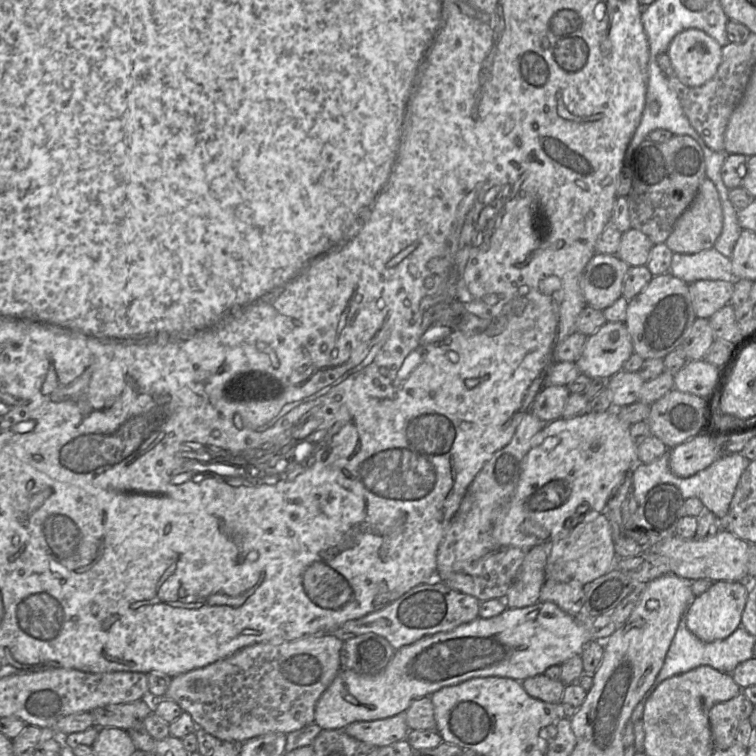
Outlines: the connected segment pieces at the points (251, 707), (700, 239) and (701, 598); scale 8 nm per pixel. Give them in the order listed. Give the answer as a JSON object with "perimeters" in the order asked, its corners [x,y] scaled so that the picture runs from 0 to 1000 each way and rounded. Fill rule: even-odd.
{"perimeters":[[[[422,837],[418,840],[407,840],[384,849],[347,849],[335,852],[313,861],[303,869],[229,896],[217,922],[231,927],[242,940],[249,942],[261,962],[267,962],[272,968],[291,979],[316,980],[323,983],[329,978],[353,970],[373,968],[381,971],[415,956],[417,935],[422,923],[451,886],[450,861],[454,856],[454,851],[452,845],[438,837]]],[[[934,235],[925,247],[919,263],[894,292],[881,324],[890,335],[918,336],[944,325],[956,300],[956,279],[951,255],[944,242]]],[[[947,769],[939,778],[921,788],[907,808],[907,827],[925,845],[942,849],[959,845],[980,828],[992,774],[988,769]]]]}

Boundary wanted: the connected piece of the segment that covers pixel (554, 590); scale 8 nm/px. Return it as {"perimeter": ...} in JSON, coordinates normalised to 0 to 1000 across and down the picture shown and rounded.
{"perimeter":[[[722,766],[713,787],[716,796],[731,796],[758,816],[767,813],[772,798],[772,776],[767,770],[751,771]]]}

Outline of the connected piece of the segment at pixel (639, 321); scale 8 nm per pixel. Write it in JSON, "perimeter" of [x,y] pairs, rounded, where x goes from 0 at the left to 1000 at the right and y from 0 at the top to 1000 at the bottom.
{"perimeter":[[[882,360],[864,365],[848,386],[832,397],[825,427],[839,467],[852,476],[878,475],[903,452],[921,421],[911,376]]]}

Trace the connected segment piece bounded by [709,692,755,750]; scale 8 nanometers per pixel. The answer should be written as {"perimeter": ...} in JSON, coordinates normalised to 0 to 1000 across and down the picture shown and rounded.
{"perimeter":[[[980,915],[967,926],[946,931],[938,940],[946,992],[960,992],[974,981],[978,958],[991,951],[997,931]]]}

